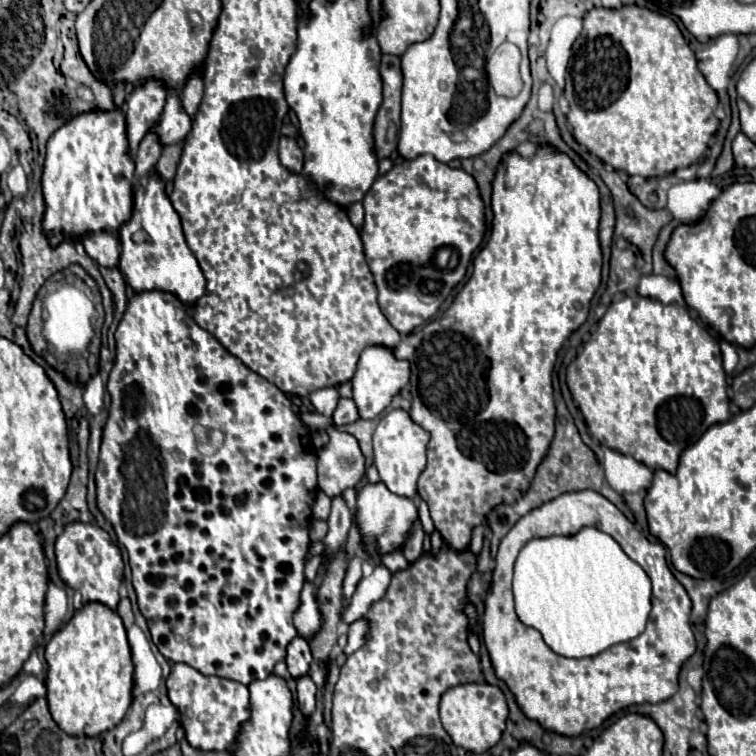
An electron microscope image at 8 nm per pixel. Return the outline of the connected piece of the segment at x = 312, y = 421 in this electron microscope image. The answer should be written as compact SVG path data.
M302 413L302 421L312 427L312 429L322 429L328 433L330 441L328 445L318 453L318 487L328 495L328 497L336 497L340 495L344 489L348 487L356 487L358 481L364 477L366 473L366 463L364 463L364 455L360 451L360 445L356 441L356 437L352 437L350 433L338 431L330 417L324 417L320 413Z

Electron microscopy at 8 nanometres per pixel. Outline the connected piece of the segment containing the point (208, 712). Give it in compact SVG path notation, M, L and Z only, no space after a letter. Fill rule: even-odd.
M174 663L166 679L166 687L170 701L180 711L180 723L184 727L186 741L192 747L202 751L226 751L236 741L240 723L248 719L250 695L246 685L222 677L208 677L184 663Z

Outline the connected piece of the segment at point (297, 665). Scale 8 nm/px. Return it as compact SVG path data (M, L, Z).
M296 635L290 643L288 643L288 653L286 653L286 667L288 673L292 677L300 677L304 675L304 671L310 671L310 661L312 661L312 653L308 647L308 641L300 635Z

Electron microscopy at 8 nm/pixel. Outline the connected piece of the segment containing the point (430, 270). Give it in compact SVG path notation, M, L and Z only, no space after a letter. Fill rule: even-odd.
M422 155L394 165L388 173L376 177L372 189L364 195L362 205L364 225L360 229L360 239L364 259L378 287L380 309L398 333L408 335L414 327L426 323L440 309L452 289L464 279L472 253L484 239L486 217L476 179L464 169L452 169L430 155Z

